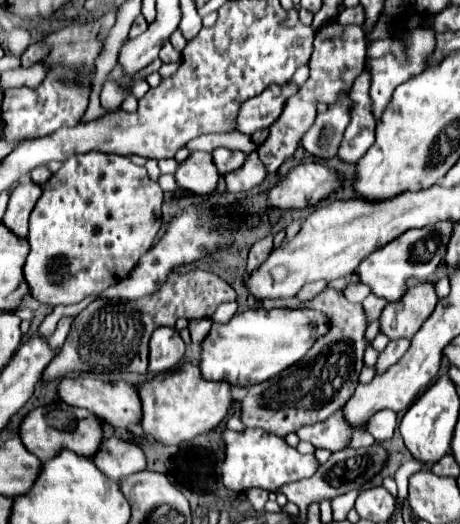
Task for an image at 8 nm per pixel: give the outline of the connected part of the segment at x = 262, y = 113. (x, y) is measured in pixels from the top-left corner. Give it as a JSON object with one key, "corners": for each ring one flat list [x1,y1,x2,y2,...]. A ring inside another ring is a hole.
{"corners":[[270,85,264,93,244,101,238,109,236,117,236,129,240,133,252,135,258,129,268,129,282,113,284,101,298,91,296,85]]}

